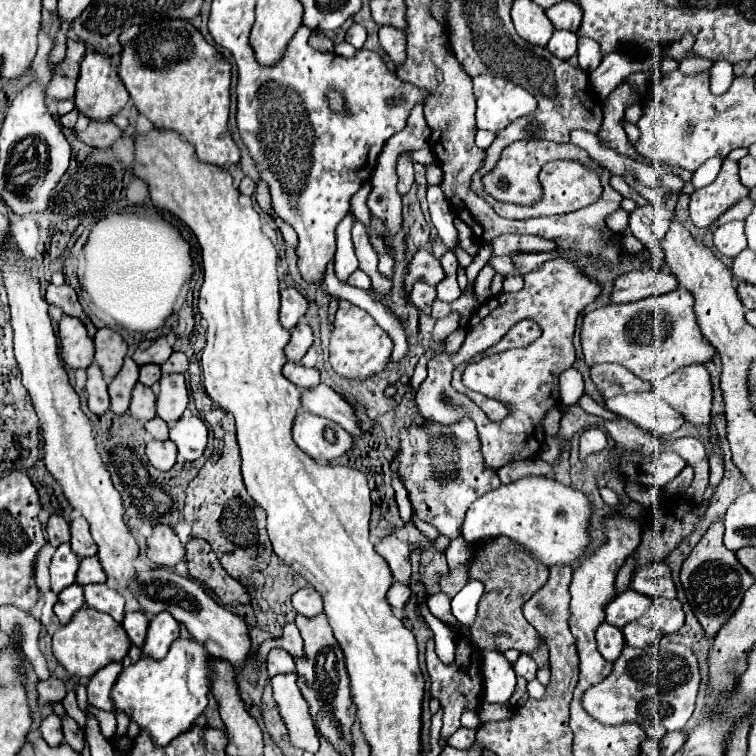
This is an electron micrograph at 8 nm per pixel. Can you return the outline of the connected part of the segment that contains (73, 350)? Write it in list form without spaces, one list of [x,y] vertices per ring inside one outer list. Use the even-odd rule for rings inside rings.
[[[63,315],[59,323],[61,359],[71,369],[87,369],[93,363],[93,339],[79,319]]]

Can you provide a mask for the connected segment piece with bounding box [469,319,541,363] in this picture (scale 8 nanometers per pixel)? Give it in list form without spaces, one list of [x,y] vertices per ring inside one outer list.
[[[523,319],[519,325],[513,325],[511,331],[501,339],[501,343],[497,343],[494,347],[491,347],[481,355],[475,356],[469,363],[480,361],[483,357],[493,355],[512,348],[522,348],[525,345],[529,345],[535,337],[539,337],[539,327],[529,321],[529,319]]]

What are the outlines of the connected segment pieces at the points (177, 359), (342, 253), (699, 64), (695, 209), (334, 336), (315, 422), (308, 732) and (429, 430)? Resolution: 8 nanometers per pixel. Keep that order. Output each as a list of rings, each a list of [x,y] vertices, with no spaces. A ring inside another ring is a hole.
[[[173,353],[163,365],[161,365],[161,371],[163,375],[169,375],[169,373],[185,373],[187,371],[187,357],[185,353]]]
[[[349,211],[345,215],[345,219],[339,223],[337,227],[337,251],[335,251],[335,275],[339,277],[339,281],[347,281],[347,277],[357,271],[357,257],[353,251],[353,243],[351,243],[351,229],[355,223],[355,215],[353,211]]]
[[[687,55],[685,61],[681,61],[679,71],[683,73],[699,73],[699,71],[707,71],[713,63],[705,61],[705,59],[693,59],[693,55]]]
[[[723,159],[721,171],[717,179],[691,193],[689,215],[697,227],[709,227],[723,211],[727,211],[733,203],[747,197],[749,189],[743,187],[737,175],[737,161]]]
[[[339,301],[339,309],[335,313],[335,327],[331,333],[331,365],[337,373],[349,379],[365,379],[373,377],[377,371],[381,371],[393,351],[391,337],[373,321],[373,317],[359,309],[357,305],[349,301]]]
[[[299,411],[293,423],[293,441],[315,461],[333,461],[345,455],[353,439],[337,423],[313,415],[309,411]]]
[[[279,673],[279,675],[271,677],[271,685],[273,685],[273,699],[277,701],[279,713],[289,731],[291,745],[295,745],[303,751],[309,751],[309,753],[317,753],[317,749],[319,749],[317,729],[309,715],[309,707],[299,691],[297,675]]]
[[[419,425],[419,427],[403,429],[403,431],[401,431],[401,451],[397,453],[397,457],[395,457],[395,461],[393,461],[393,471],[401,475],[401,479],[403,479],[405,487],[407,487],[407,491],[409,491],[409,499],[411,499],[411,505],[413,505],[413,509],[415,509],[417,517],[419,517],[419,519],[423,519],[425,523],[433,525],[441,535],[445,535],[445,537],[449,537],[449,539],[457,539],[457,537],[461,535],[461,523],[463,523],[463,515],[465,515],[467,507],[469,507],[475,499],[479,499],[481,495],[485,495],[487,491],[493,491],[493,489],[497,489],[497,487],[501,485],[501,481],[499,481],[499,477],[495,475],[495,471],[489,471],[489,469],[485,469],[485,467],[481,465],[479,441],[475,439],[475,435],[473,435],[473,439],[469,439],[467,435],[469,435],[467,431],[453,431],[453,427],[437,427],[437,425],[431,425],[431,427],[423,427],[423,425]]]

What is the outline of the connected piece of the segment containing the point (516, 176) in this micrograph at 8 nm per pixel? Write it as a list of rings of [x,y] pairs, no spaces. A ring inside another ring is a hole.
[[[545,139],[513,141],[511,145],[507,145],[503,149],[495,169],[482,177],[483,191],[489,193],[497,201],[509,201],[509,203],[519,203],[519,205],[531,207],[531,205],[541,201],[541,183],[539,183],[537,175],[539,175],[541,167],[545,163],[553,161],[553,159],[577,159],[577,161],[587,165],[587,161],[591,157],[589,157],[589,153],[585,149],[579,149],[577,145],[571,145],[571,143],[555,143],[555,141],[545,141]],[[501,179],[509,181],[509,187],[505,191],[501,189]]]

